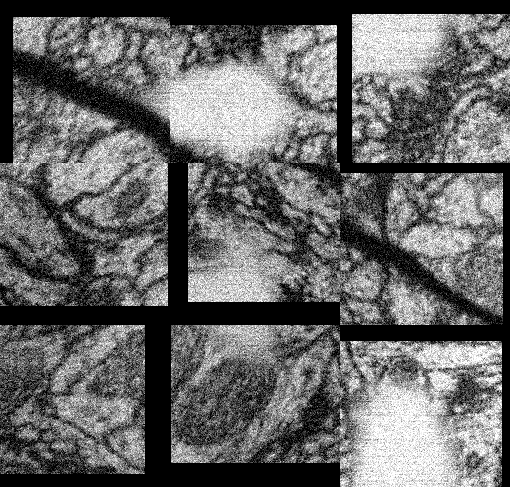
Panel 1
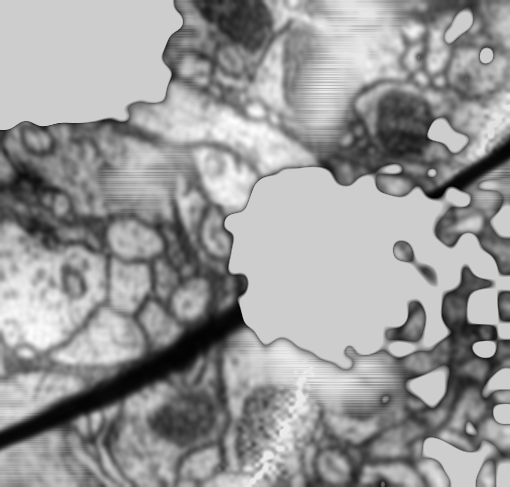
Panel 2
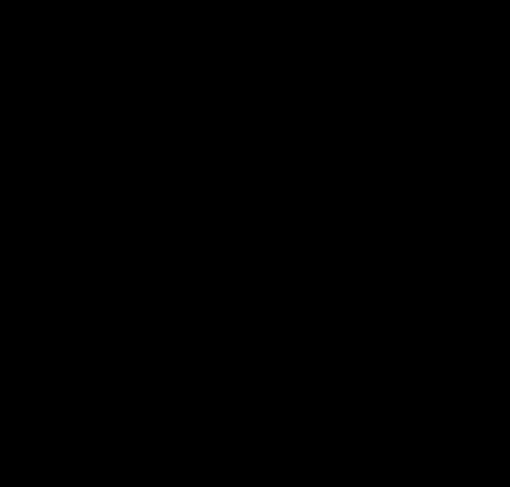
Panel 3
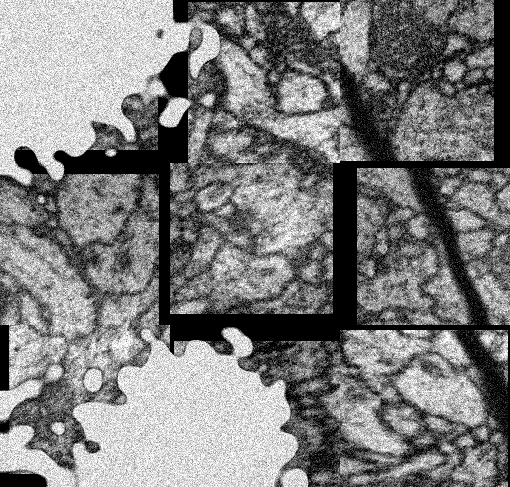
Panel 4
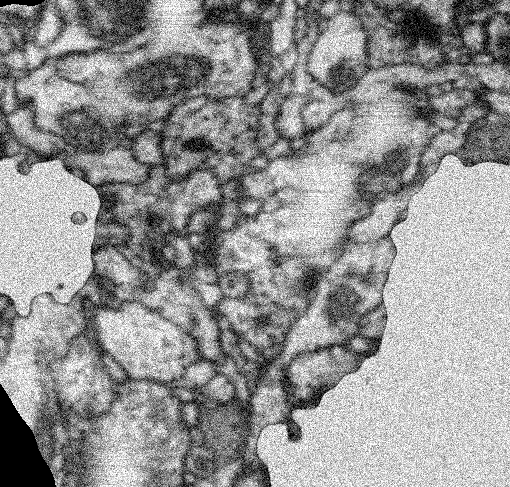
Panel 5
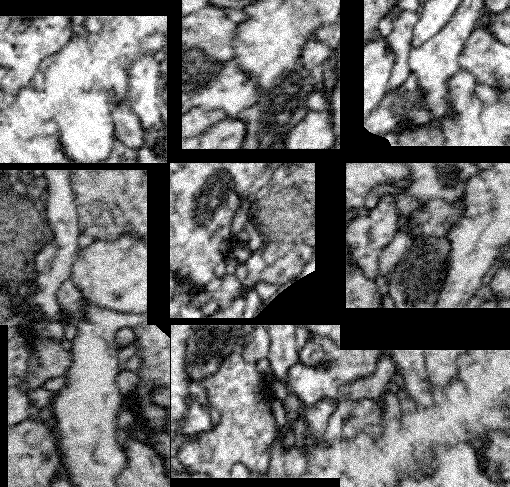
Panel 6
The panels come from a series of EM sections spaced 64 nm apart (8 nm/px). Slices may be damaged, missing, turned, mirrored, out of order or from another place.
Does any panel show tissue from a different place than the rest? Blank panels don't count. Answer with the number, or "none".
2

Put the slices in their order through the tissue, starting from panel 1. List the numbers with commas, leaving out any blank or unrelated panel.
1, 5, 4, 6

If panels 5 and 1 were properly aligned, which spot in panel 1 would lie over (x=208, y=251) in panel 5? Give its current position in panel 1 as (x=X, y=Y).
(x=266, y=197)

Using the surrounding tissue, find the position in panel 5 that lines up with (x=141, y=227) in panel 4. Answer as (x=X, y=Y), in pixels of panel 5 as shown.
(x=178, y=306)

